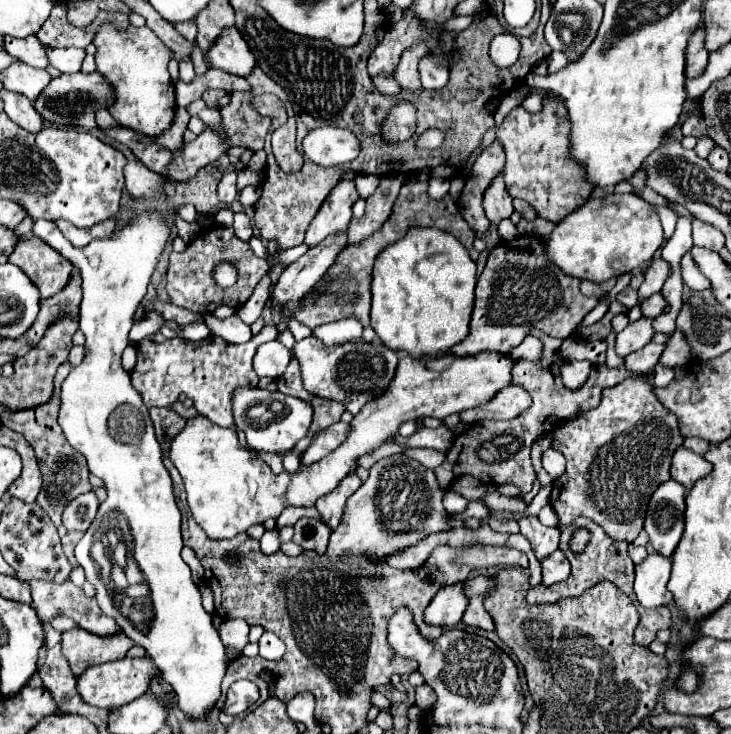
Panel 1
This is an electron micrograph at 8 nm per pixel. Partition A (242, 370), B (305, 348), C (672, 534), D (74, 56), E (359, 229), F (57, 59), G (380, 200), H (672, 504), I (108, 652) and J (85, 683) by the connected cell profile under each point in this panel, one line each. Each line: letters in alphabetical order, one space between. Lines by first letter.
A
B
C H
D F
E G
I
J

